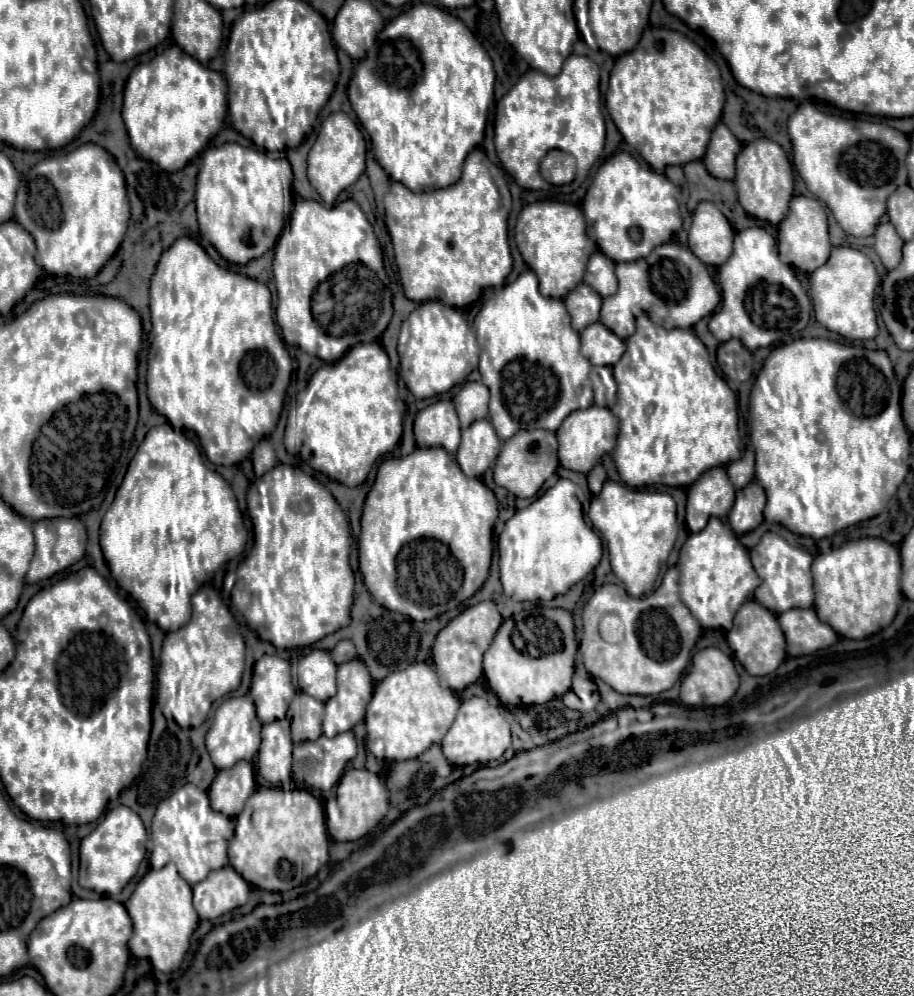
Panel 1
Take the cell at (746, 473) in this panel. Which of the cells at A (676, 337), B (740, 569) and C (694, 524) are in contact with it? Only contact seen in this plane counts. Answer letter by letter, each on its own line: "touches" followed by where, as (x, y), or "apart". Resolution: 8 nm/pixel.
A: touches (735, 459)
B: apart
C: touches (729, 478)

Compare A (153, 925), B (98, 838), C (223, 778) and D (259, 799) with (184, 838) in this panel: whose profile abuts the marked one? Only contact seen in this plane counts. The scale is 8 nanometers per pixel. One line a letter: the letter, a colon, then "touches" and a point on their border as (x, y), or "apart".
A: touches (177, 870)
B: touches (148, 843)
C: touches (213, 808)
D: touches (227, 846)

